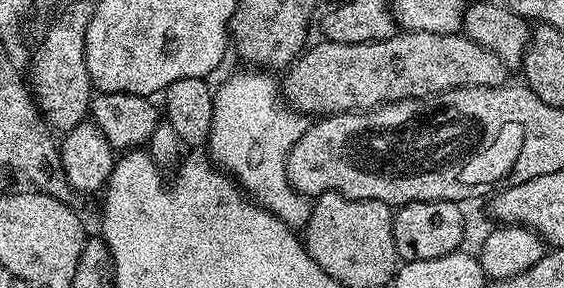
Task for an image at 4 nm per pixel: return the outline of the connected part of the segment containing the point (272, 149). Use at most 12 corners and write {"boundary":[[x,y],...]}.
{"boundary":[[266,69],[213,92],[209,158],[305,228],[286,162],[307,120]]}

